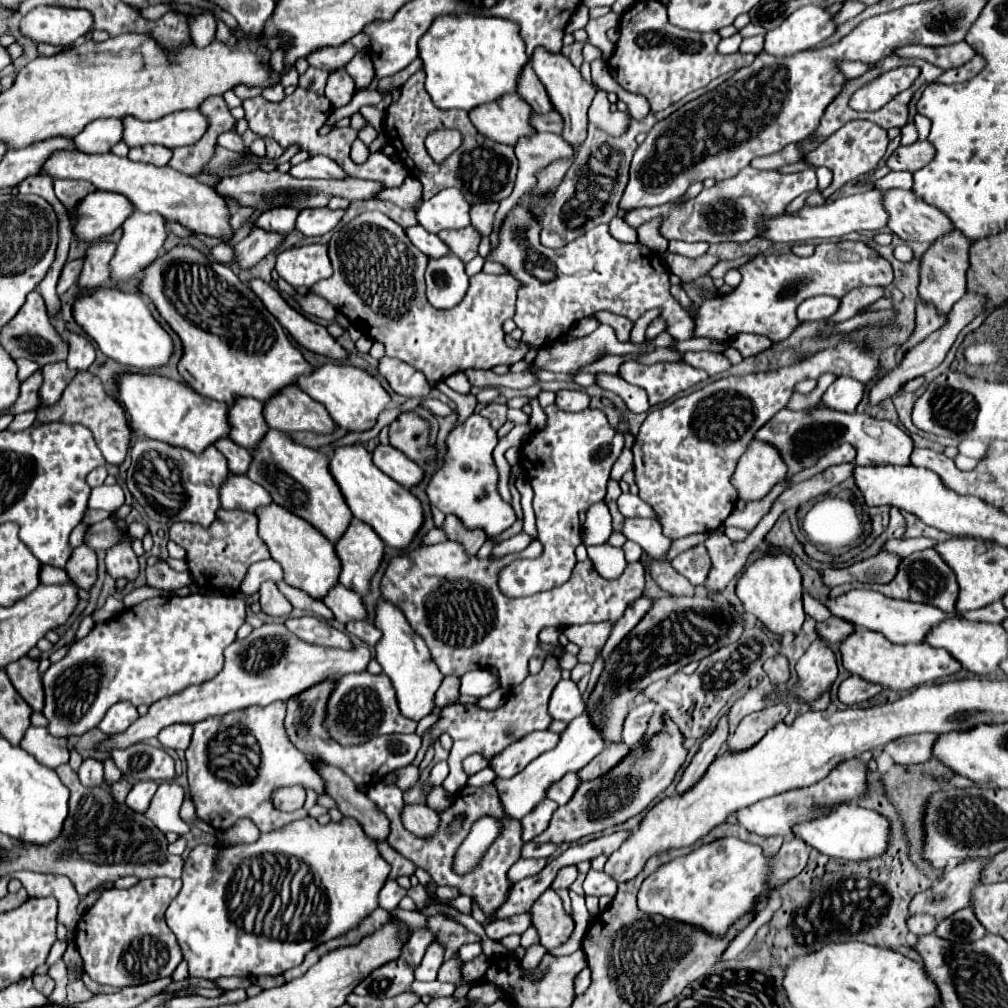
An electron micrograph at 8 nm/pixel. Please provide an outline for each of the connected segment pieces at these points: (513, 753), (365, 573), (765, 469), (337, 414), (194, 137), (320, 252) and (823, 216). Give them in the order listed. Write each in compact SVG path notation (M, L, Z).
M532 732L526 736L526 740L518 740L518 744L512 744L502 752L502 756L490 760L490 768L496 772L496 776L512 778L518 772L522 772L534 758L538 758L542 752L552 750L560 742L560 734L556 732Z
M352 518L344 536L334 544L336 556L340 560L340 578L346 588L358 592L360 596L368 592L368 580L378 570L384 554L384 542L378 534L362 524L362 520Z
M754 438L738 462L734 486L738 488L740 500L760 500L774 488L774 484L784 480L786 472L788 468L778 448Z
M328 362L324 366L320 366L320 368L314 368L308 376L298 376L296 384L310 398L314 398L316 402L324 404L324 408L328 410L332 420L338 426L342 426L342 428L346 428L350 432L372 428L376 418L378 418L378 414L390 404L390 396L382 388L382 384L372 374L368 374L366 370L350 366L350 364Z
M198 110L174 112L154 122L144 122L144 120L126 116L126 120L122 122L126 124L124 142L130 148L144 146L144 144L160 144L166 148L190 146L190 144L196 144L210 126L208 118Z
M306 244L290 250L282 250L278 254L276 272L290 286L312 286L318 280L332 276L332 266L328 260L326 244Z
M872 188L868 192L860 192L848 198L838 198L834 202L826 202L822 206L804 206L796 216L782 214L774 220L764 222L766 232L764 238L772 242L804 242L804 240L824 240L824 238L840 238L850 232L880 232L888 224L888 212L884 208L882 192Z

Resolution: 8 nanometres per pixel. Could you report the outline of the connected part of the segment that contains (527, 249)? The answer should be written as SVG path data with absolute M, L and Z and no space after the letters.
M512 208L500 230L500 246L486 258L504 264L510 274L522 282L514 316L514 322L524 332L522 342L530 346L546 346L568 334L576 320L600 310L636 322L652 308L662 308L662 316L666 316L666 331L676 340L693 337L694 320L682 304L672 298L668 268L660 254L638 242L618 242L610 236L606 224L585 232L584 236L568 243L562 250L544 248L538 240L539 232L540 224L534 224L526 212L514 212Z

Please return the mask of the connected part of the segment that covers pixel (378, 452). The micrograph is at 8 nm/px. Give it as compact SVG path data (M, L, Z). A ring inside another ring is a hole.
M378 444L372 456L374 456L374 464L404 488L410 488L424 478L422 468L414 460L410 460L404 452L400 452L390 444L388 446Z

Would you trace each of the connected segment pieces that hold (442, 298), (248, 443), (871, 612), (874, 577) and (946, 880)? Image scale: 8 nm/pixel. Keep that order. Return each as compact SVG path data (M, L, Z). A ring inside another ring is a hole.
M454 254L430 260L426 268L426 296L434 308L448 310L462 302L468 290L464 262Z
M234 396L234 402L228 408L228 424L228 438L248 450L254 450L268 430L268 424L262 416L262 404L258 404L258 400L254 398L242 396Z
M850 590L836 598L826 598L826 600L822 600L822 604L834 616L838 616L854 626L862 626L862 628L880 632L894 644L922 642L926 638L926 632L930 632L930 628L934 628L934 624L938 624L938 620L950 618L950 614L944 614L940 608L934 608L930 604L914 604L914 602L906 602L906 600L894 600L894 598L882 596L880 592L874 592L874 590Z
M880 552L874 558L856 562L850 568L842 568L842 570L822 570L822 578L824 582L834 588L838 584L846 584L846 582L868 582L868 584L886 584L890 580L894 580L898 566L900 566L902 558L898 554L892 552Z
M966 860L946 872L934 888L920 892L910 902L910 916L930 914L938 922L970 906L970 892L978 886L978 874L984 860Z

